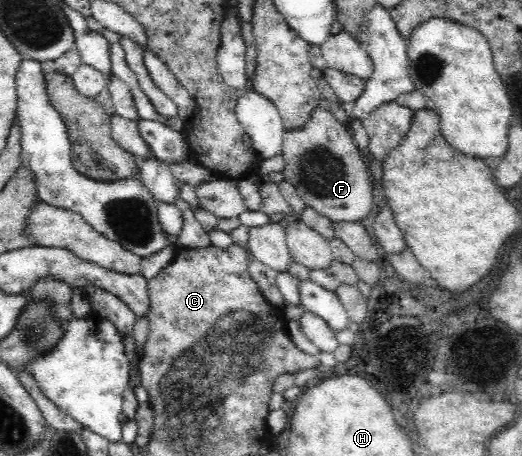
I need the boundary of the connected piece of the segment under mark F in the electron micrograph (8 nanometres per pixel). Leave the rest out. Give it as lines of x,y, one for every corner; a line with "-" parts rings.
318,106
300,129
285,133
281,147
285,180
296,188
308,207
327,217
333,224
360,222
375,209
372,206
372,176
367,159
360,155
360,151
348,125
338,122
332,112

